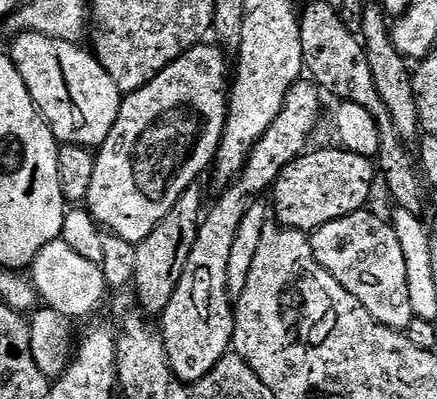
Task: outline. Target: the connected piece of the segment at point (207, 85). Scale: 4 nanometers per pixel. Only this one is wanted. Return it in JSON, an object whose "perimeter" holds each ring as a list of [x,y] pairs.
{"perimeter":[[[201,44],[199,46],[193,46],[192,49],[186,51],[181,58],[171,62],[162,72],[158,72],[158,76],[154,76],[154,80],[147,82],[140,90],[136,90],[132,94],[127,95],[120,103],[118,120],[114,124],[114,128],[110,128],[110,136],[106,136],[106,140],[98,148],[96,163],[94,164],[94,180],[90,184],[86,209],[91,212],[94,216],[94,220],[105,231],[117,234],[122,240],[133,244],[146,240],[146,236],[150,236],[150,232],[154,232],[158,220],[162,220],[162,216],[166,216],[166,212],[170,212],[170,208],[174,208],[174,204],[178,204],[182,192],[186,192],[190,189],[197,181],[196,177],[198,177],[203,170],[205,173],[216,158],[218,144],[222,140],[222,132],[224,131],[224,121],[228,115],[230,66],[224,63],[226,54],[219,45],[208,45],[209,44]]]}

